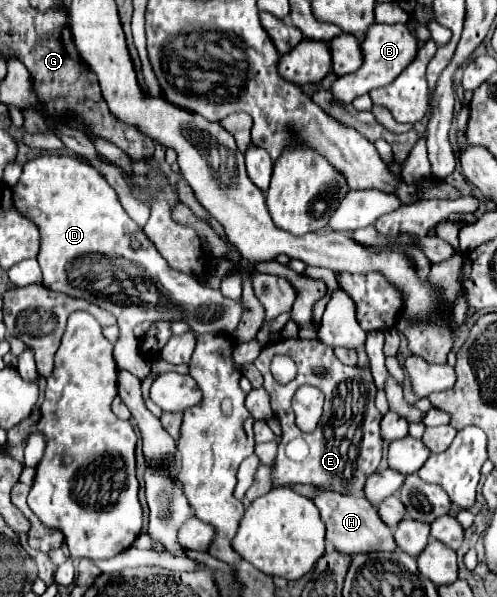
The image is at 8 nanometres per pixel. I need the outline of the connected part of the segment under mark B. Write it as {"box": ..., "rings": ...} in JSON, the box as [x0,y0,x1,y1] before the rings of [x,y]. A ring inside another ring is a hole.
{"box":[332,23,418,103],"rings":[[[374,23],[364,41],[362,41],[362,49],[364,49],[364,65],[350,73],[350,75],[342,75],[336,79],[332,91],[336,101],[340,103],[352,103],[354,97],[368,93],[370,89],[376,87],[384,87],[388,83],[392,83],[416,57],[418,51],[418,37],[408,29],[408,25],[396,23],[396,25],[386,25],[386,23]]]}

